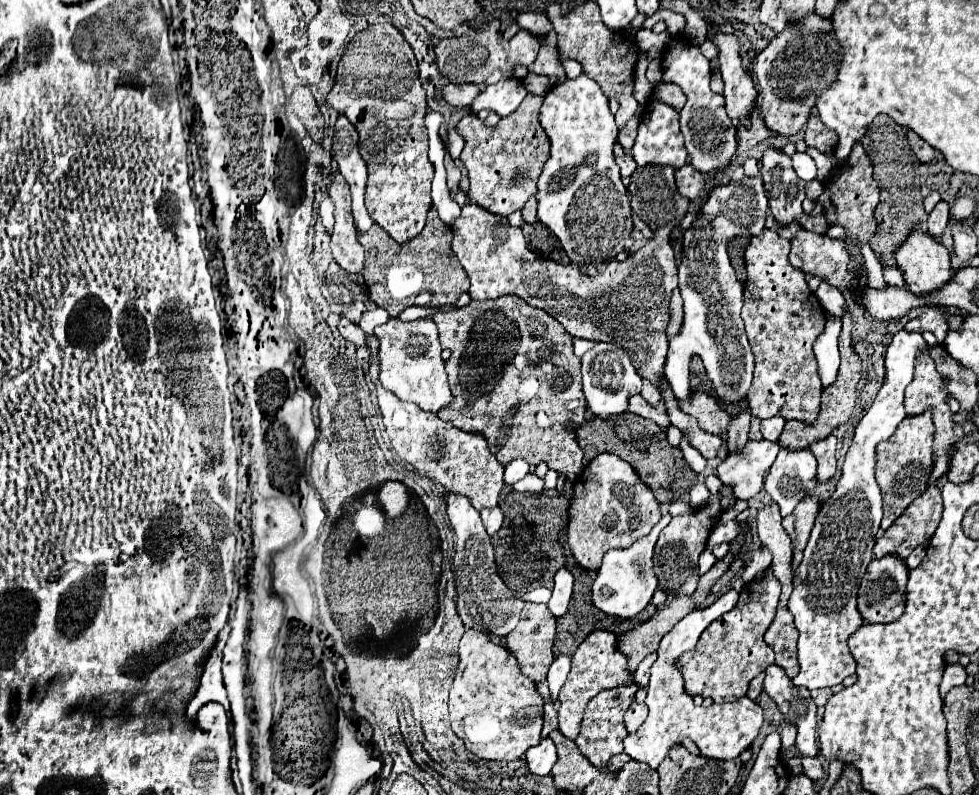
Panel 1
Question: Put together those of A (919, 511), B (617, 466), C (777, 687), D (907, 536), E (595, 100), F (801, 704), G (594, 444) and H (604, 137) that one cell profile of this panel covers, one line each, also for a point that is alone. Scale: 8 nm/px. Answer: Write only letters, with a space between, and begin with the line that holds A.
A D
B
C F
E H
G

